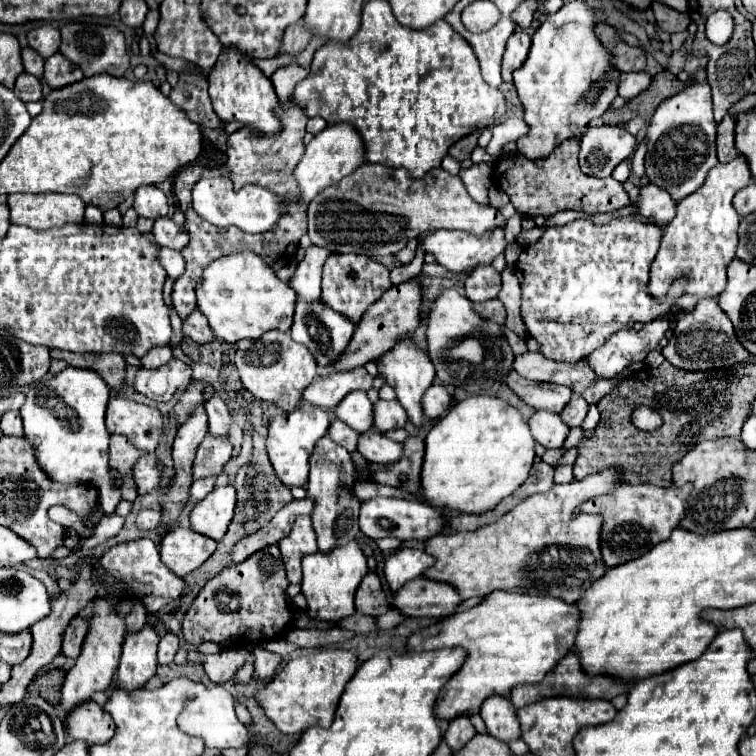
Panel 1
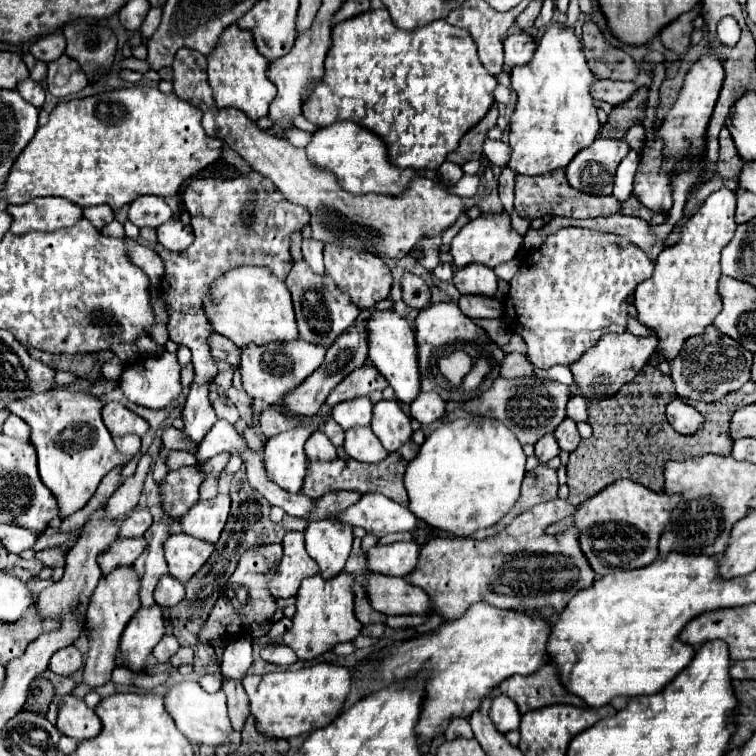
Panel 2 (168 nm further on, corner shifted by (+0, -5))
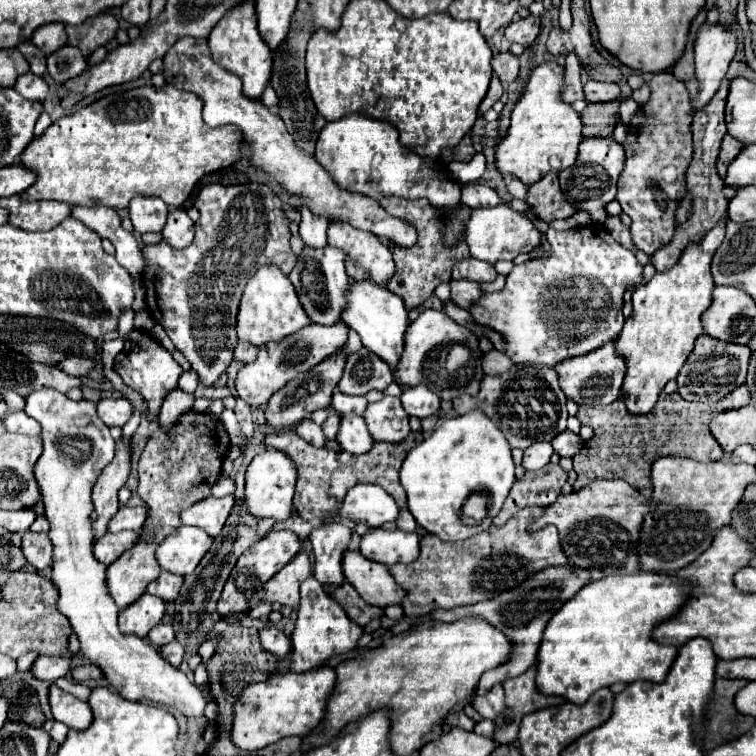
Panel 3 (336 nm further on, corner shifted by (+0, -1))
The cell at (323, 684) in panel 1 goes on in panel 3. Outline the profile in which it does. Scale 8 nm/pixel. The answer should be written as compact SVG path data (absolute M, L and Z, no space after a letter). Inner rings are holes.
M322 666L304 674L296 674L296 672L276 674L266 682L248 684L240 692L234 706L234 722L230 732L232 742L242 750L254 752L286 736L304 736L312 732L324 716L326 700L334 688L334 682L336 682L334 670Z

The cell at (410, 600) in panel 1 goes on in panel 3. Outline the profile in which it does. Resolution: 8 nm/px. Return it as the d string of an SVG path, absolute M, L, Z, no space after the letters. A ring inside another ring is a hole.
M344 550L342 570L346 580L358 590L358 594L366 602L372 602L380 608L402 602L404 592L400 590L396 580L388 576L388 568L384 564L372 562L364 558L360 552Z

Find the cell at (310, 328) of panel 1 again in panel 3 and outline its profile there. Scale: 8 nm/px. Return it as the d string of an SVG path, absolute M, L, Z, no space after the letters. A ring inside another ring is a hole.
M326 244L324 248L312 248L312 246L304 246L304 250L298 256L298 262L294 266L294 270L290 272L290 282L294 284L298 298L304 306L304 310L308 312L312 322L318 324L332 324L340 320L340 312L346 304L346 290L350 286L350 278L344 270L344 252Z

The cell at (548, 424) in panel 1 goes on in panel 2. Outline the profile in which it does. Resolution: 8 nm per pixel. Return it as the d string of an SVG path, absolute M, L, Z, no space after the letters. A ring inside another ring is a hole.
M544 434L538 442L536 442L536 456L542 464L546 464L550 458L560 454L560 446L554 438L554 434Z

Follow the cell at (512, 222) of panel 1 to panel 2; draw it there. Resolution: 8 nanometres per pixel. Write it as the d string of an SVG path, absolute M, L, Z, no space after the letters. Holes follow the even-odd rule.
M502 168L500 176L498 176L498 192L500 192L500 200L504 204L504 212L508 216L512 216L512 212L514 212L514 194L512 194L514 176L516 174L510 168Z

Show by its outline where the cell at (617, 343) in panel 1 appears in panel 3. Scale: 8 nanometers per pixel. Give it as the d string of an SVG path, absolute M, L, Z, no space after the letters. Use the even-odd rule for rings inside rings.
M606 342L602 348L586 354L586 356L570 358L570 360L556 364L554 370L558 374L560 388L576 404L588 404L588 406L602 404L602 406L606 406L620 396L622 380L624 380L624 374L626 374L626 362L624 362L624 358L616 356L614 342Z

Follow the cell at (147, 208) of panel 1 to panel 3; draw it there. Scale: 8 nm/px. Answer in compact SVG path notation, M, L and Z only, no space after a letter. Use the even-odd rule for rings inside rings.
M134 196L128 210L130 210L130 220L132 220L136 232L140 232L140 234L162 232L162 228L166 224L168 208L160 198Z

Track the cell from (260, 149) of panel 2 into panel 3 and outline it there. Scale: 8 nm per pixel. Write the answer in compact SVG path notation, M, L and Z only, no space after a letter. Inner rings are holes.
M180 38L164 56L162 74L168 84L176 86L178 90L192 92L204 102L204 122L208 126L216 128L222 124L234 124L242 128L244 142L252 148L252 164L274 176L280 186L292 196L304 198L314 214L350 222L354 228L376 234L386 244L396 242L398 246L408 248L416 242L416 230L412 226L408 226L400 218L392 218L390 214L386 214L386 210L376 200L340 190L314 156L296 150L294 138L288 134L282 118L272 114L260 100L244 96L242 80L212 60L206 38Z

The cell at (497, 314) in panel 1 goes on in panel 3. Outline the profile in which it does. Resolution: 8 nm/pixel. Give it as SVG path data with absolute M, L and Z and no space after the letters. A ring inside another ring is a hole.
M452 280L450 282L452 286L452 294L450 294L450 300L454 304L458 304L460 308L468 308L472 302L476 302L476 298L480 298L482 290L476 282L470 282L470 280Z

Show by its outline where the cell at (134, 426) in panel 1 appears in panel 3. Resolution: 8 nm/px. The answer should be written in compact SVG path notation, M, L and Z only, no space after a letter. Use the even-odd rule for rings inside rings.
M104 398L98 402L98 416L108 426L124 426L132 416L132 404L126 398Z

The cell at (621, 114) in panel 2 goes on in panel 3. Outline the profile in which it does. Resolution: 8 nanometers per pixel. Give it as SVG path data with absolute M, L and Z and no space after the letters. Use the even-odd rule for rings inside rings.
M618 100L608 104L588 104L580 114L584 136L610 136L614 130L614 122L618 120L618 106Z

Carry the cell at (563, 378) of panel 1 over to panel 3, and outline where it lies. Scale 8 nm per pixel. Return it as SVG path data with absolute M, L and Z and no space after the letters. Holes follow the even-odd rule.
M490 350L482 356L484 374L504 374L510 368L512 368L512 360L506 354L498 352L498 350Z

